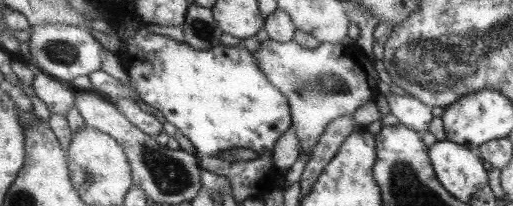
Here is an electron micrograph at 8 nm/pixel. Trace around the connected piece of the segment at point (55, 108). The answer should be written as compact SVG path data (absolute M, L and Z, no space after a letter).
M29 61L28 67L32 71L33 81L30 85L34 95L45 104L52 115L63 115L73 105L73 92L68 87L59 83L58 80L50 78L36 68L34 62Z

